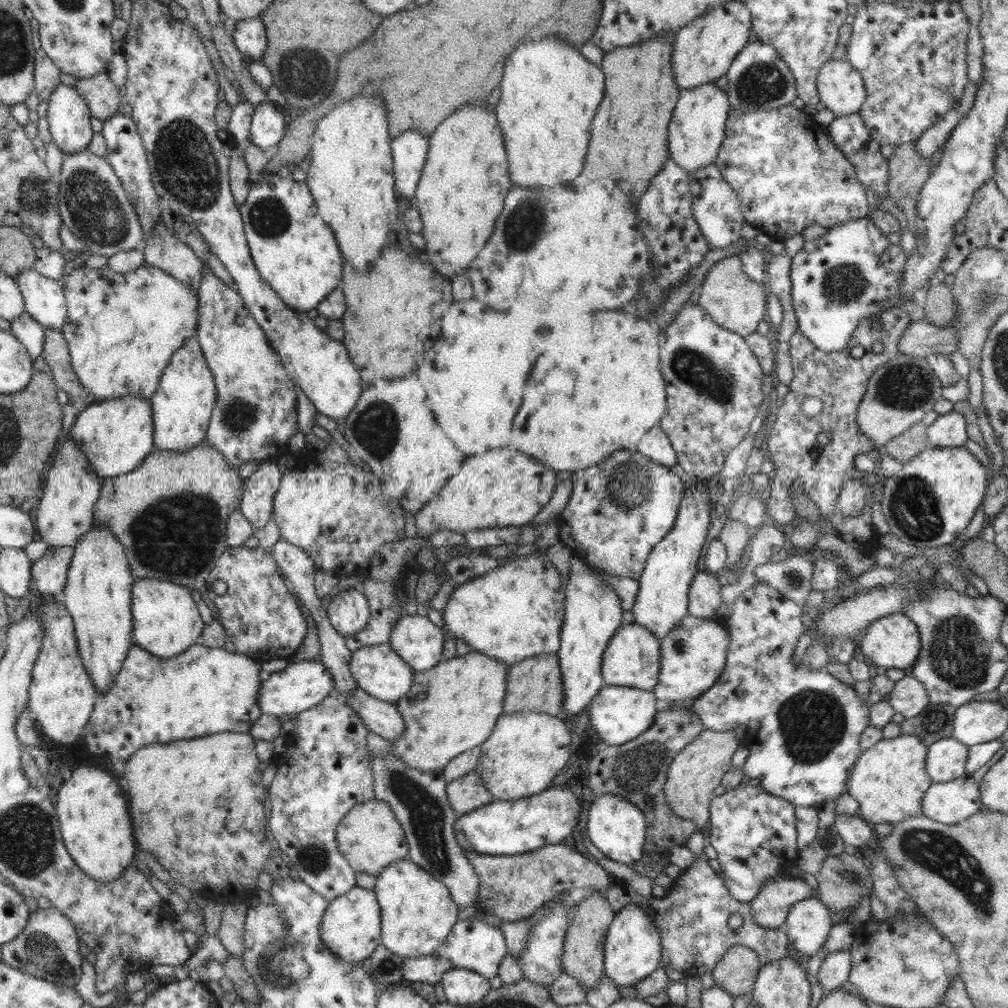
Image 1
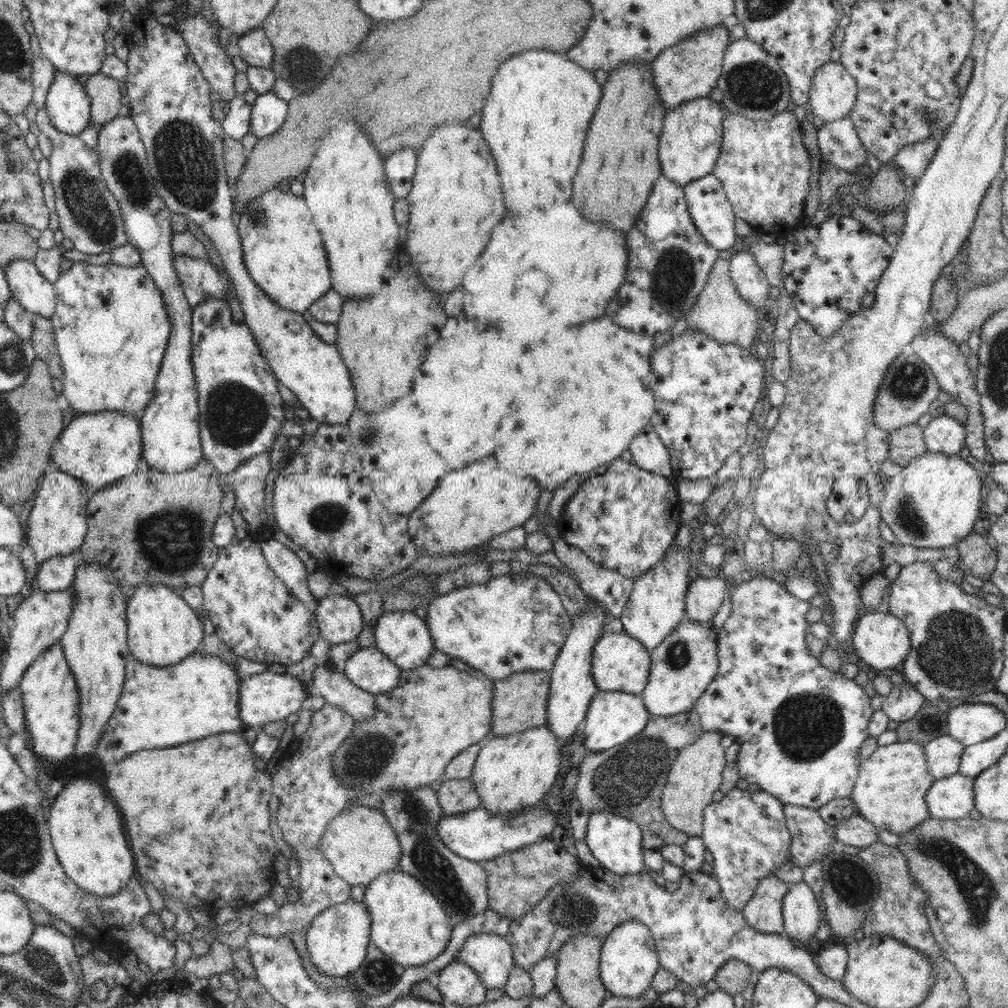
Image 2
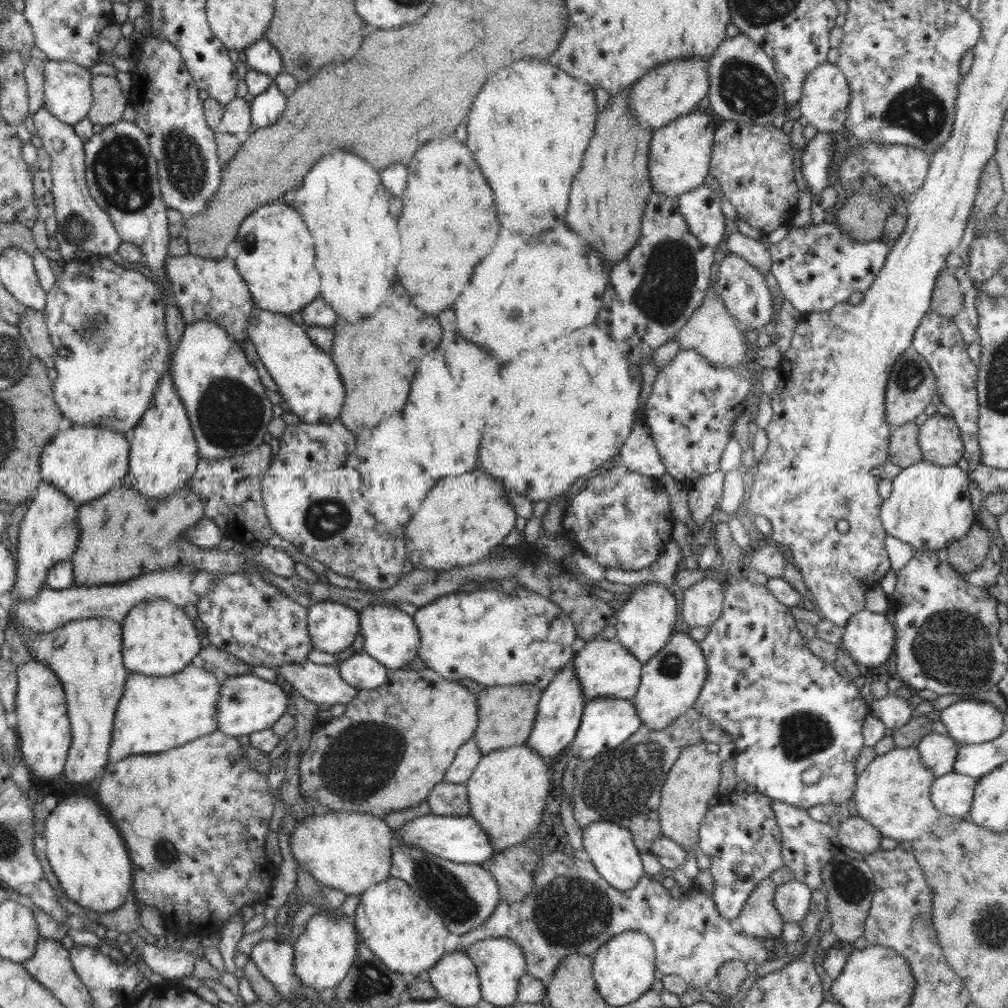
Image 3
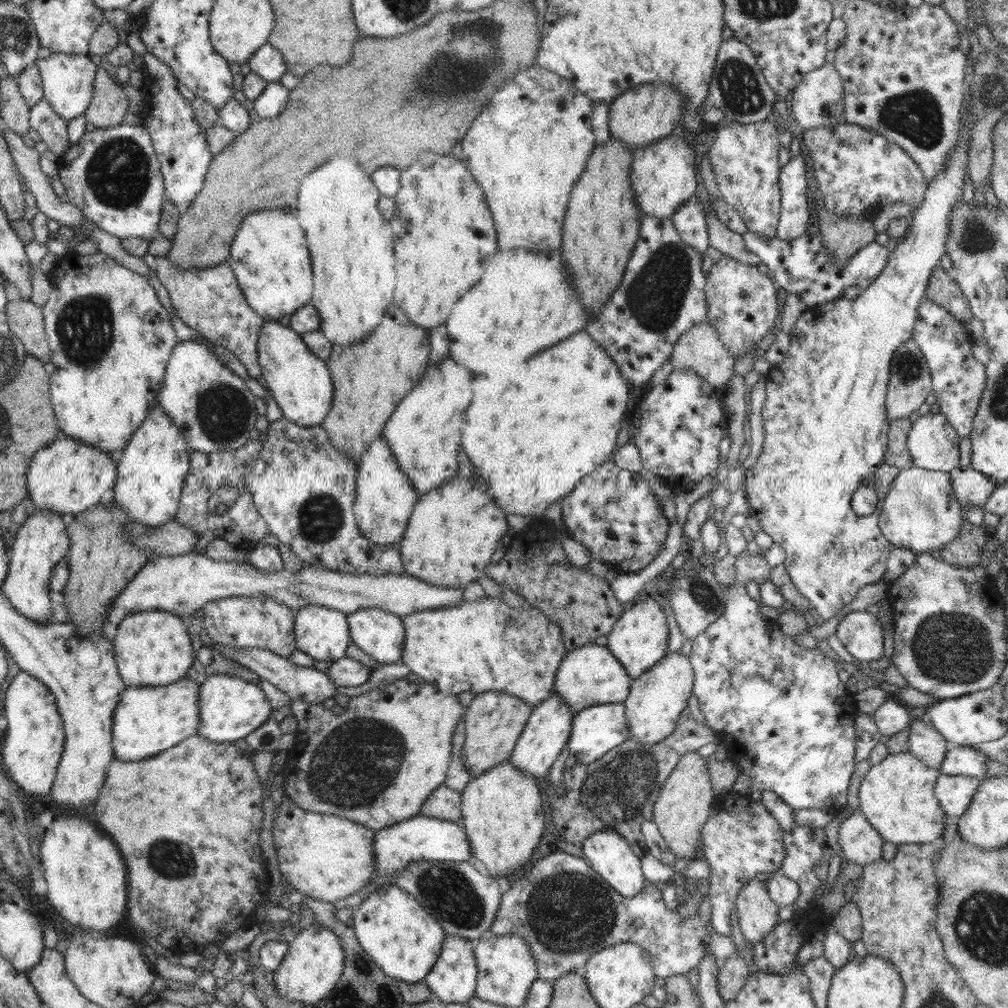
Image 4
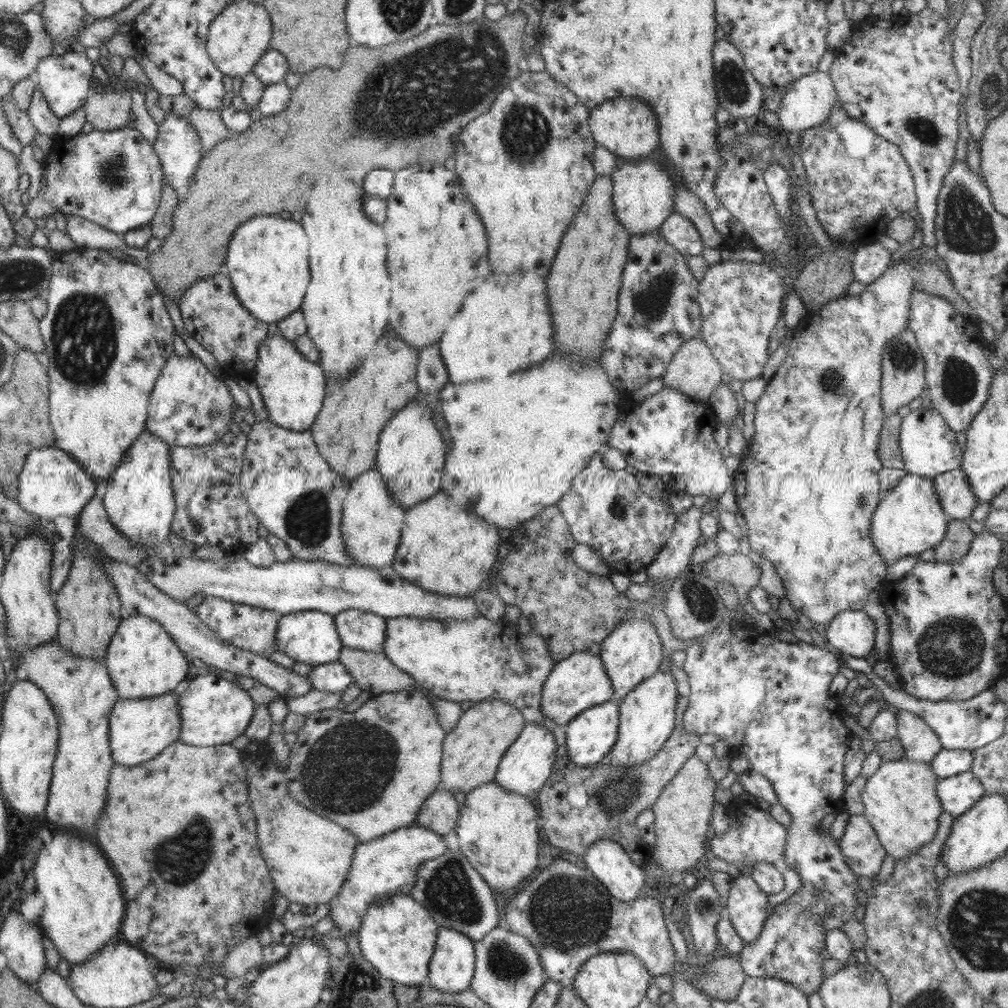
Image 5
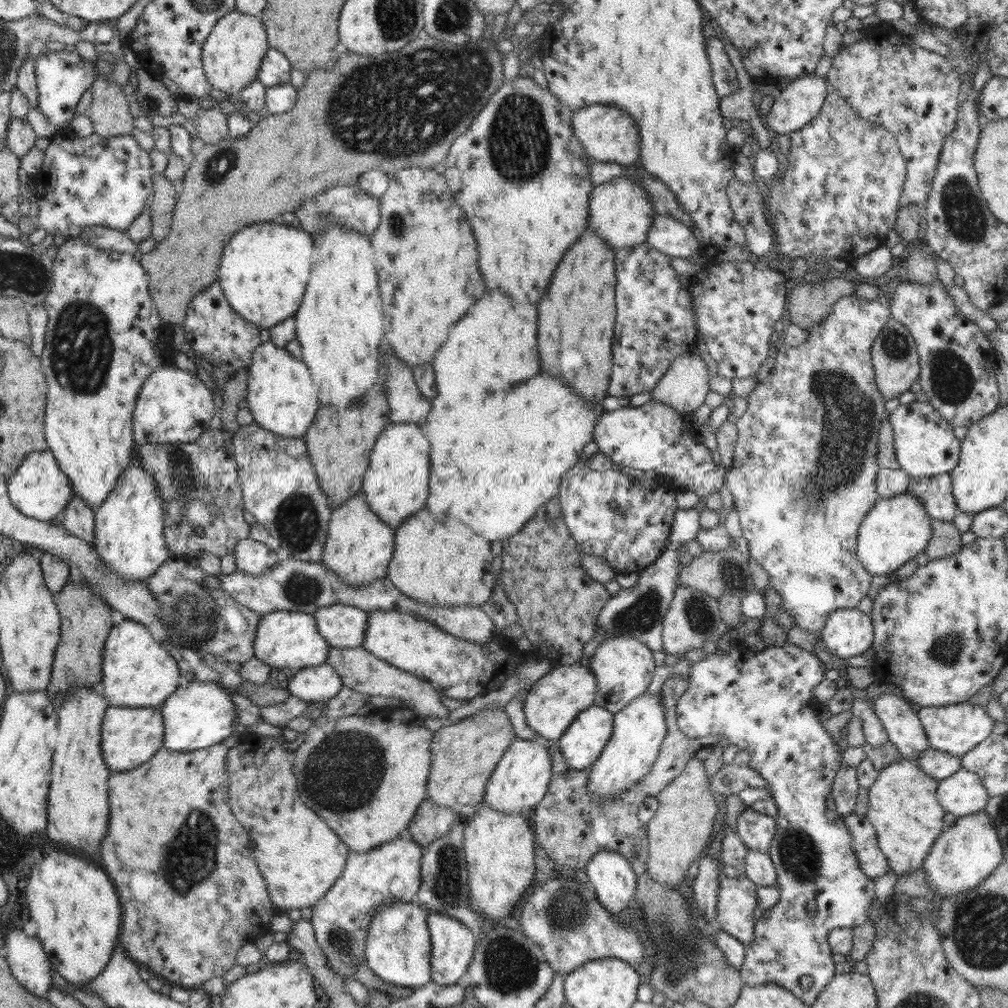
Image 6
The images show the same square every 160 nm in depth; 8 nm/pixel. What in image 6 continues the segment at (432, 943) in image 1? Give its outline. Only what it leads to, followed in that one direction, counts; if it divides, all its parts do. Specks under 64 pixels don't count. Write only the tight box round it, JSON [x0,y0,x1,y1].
[364,902,432,988]

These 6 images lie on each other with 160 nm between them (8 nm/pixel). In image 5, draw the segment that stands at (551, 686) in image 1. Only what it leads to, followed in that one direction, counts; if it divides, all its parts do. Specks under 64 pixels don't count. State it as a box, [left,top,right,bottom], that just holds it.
[437,700,525,795]

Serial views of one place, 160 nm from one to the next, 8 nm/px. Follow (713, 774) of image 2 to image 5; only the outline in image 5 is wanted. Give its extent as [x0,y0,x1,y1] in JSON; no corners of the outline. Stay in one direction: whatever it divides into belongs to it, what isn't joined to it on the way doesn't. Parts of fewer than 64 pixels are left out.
[651,754,716,881]

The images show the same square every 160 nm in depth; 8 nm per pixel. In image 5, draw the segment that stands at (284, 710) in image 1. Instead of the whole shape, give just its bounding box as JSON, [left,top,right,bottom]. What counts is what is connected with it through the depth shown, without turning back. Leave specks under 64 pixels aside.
[177,674,257,747]

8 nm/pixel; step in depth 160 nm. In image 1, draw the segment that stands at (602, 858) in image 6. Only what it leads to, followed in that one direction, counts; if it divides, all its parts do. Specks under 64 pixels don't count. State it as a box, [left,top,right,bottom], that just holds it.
[586,794,646,868]

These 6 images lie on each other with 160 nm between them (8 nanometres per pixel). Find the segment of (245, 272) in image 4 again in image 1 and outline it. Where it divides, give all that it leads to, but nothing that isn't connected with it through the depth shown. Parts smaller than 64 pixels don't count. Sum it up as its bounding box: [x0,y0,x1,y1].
[239,174,342,312]

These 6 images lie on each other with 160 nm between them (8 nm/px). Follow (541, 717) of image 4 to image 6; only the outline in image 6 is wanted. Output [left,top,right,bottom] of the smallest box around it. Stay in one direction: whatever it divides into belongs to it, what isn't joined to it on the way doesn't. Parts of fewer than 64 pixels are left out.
[483,738,551,815]

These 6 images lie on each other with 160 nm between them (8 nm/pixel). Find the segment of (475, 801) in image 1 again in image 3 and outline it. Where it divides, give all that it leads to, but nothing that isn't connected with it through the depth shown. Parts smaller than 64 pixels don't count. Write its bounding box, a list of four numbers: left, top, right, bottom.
[427,780,469,816]

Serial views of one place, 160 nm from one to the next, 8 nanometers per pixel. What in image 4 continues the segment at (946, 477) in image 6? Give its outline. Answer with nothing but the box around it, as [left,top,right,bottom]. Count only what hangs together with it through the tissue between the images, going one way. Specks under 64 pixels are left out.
[951,467,996,520]

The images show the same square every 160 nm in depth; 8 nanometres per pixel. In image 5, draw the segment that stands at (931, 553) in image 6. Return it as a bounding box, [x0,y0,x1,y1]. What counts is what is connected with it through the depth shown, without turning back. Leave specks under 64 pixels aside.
[934,519,976,561]

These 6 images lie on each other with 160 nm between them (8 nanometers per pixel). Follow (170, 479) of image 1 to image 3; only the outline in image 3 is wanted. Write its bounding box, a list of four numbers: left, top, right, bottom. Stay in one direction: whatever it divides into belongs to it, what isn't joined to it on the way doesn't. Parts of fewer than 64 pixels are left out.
[69,484,255,585]

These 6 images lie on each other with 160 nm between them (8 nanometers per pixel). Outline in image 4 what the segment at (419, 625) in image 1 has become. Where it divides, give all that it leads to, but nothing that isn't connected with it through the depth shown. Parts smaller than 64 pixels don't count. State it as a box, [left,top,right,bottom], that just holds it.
[347,607,405,665]

